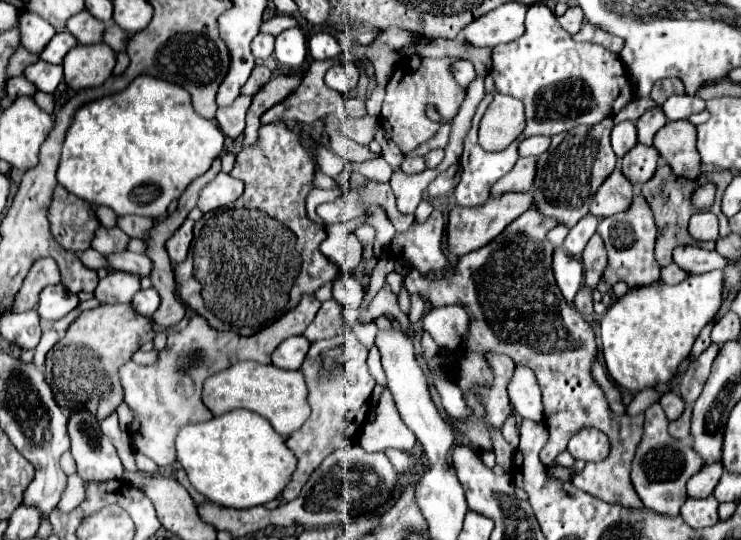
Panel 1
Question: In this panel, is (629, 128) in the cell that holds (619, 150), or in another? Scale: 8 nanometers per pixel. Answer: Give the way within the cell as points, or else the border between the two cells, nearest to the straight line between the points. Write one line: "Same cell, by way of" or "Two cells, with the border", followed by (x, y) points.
Same cell, by way of (619, 143)

